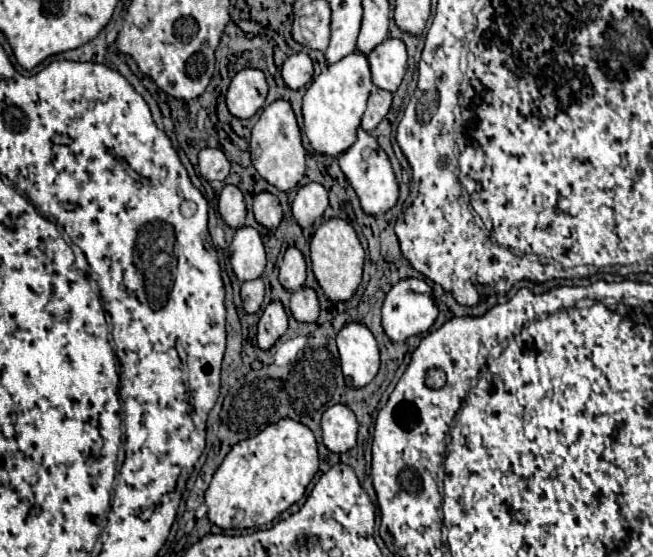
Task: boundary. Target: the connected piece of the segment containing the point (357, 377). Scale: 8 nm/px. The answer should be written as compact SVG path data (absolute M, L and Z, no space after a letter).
M348 323L340 329L336 345L346 385L354 389L368 385L376 377L380 365L380 351L372 331L368 331L364 323Z

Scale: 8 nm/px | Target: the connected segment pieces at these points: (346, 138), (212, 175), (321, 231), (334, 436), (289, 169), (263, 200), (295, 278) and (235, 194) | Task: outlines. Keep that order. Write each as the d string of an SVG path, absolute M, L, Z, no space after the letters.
M352 51L344 59L328 65L310 83L304 95L302 113L304 113L304 131L314 151L322 155L338 157L356 141L356 127L360 127L372 87L374 83L372 83L372 73L368 67L368 57L360 51Z
M206 147L198 155L198 167L200 167L200 173L204 179L224 181L228 177L228 171L230 171L230 161L226 159L226 155L220 149Z
M338 217L324 221L312 237L310 257L314 275L320 287L324 289L326 297L332 301L348 301L362 281L362 265L364 265L364 249L354 227Z
M332 405L322 415L322 439L334 453L344 453L356 445L358 421L346 405Z
M278 99L262 109L260 119L252 127L250 153L252 153L252 163L258 169L258 173L280 191L288 191L296 187L298 181L304 177L306 149L302 147L302 133L300 133L296 115L292 111L292 105L288 101Z
M266 191L258 193L254 197L254 217L268 229L278 227L278 223L282 221L282 207L278 203L278 197Z
M288 247L284 253L284 261L280 265L280 283L290 289L296 291L298 287L302 287L306 281L306 261L300 249L296 247Z
M224 185L218 197L218 211L230 227L244 225L244 217L246 217L244 193L236 185Z

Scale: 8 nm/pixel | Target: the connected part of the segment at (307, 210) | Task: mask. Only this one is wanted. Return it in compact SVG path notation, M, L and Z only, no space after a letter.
M306 183L298 189L292 201L292 213L300 227L310 227L316 219L322 217L328 207L326 189L320 183Z

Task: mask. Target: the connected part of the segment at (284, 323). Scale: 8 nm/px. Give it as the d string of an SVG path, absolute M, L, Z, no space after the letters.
M270 301L258 321L258 347L270 349L288 329L288 315L280 301Z

